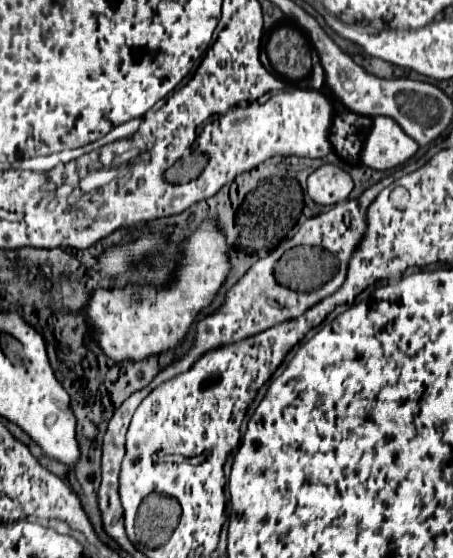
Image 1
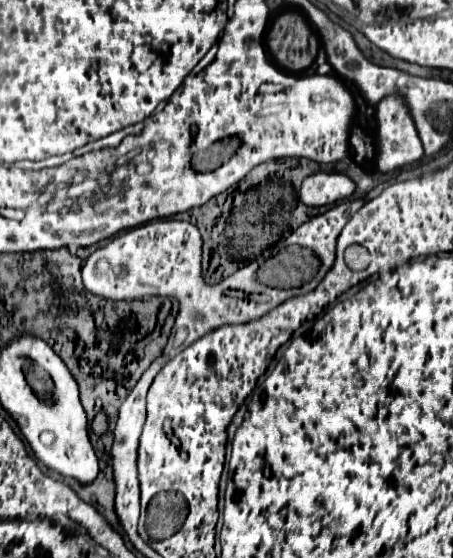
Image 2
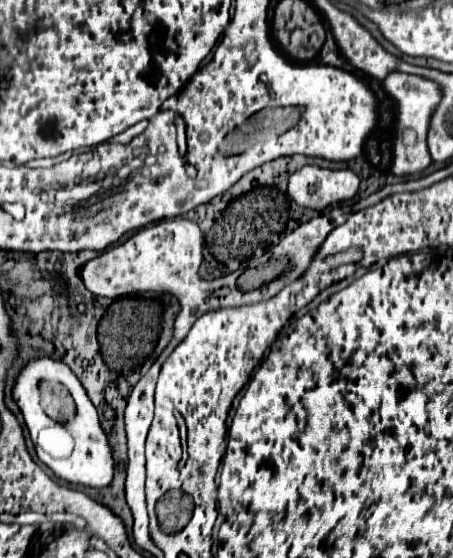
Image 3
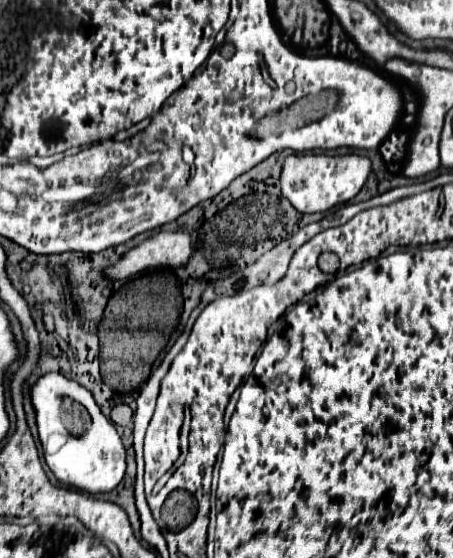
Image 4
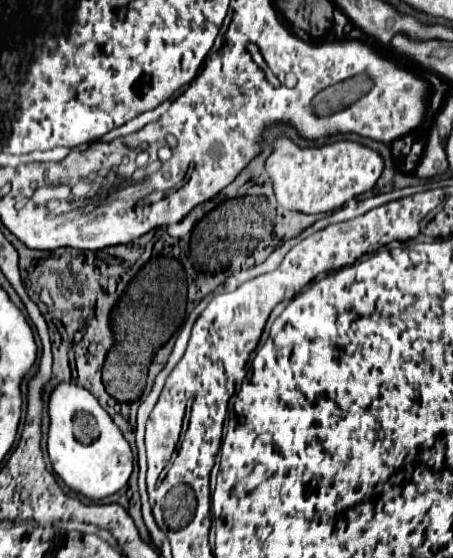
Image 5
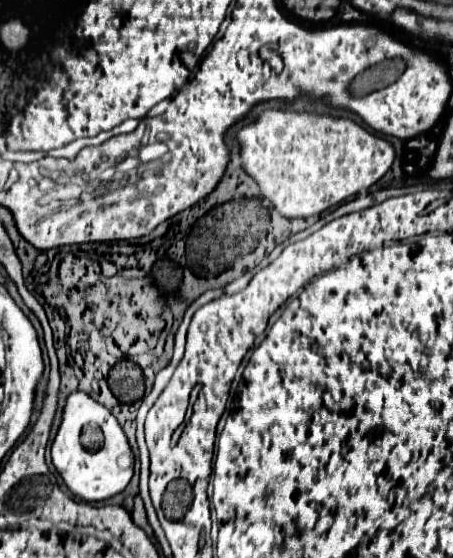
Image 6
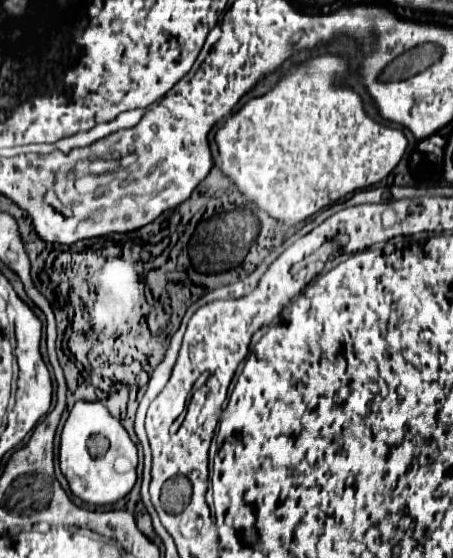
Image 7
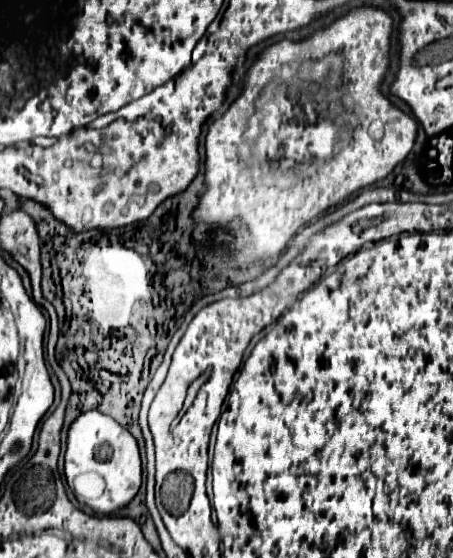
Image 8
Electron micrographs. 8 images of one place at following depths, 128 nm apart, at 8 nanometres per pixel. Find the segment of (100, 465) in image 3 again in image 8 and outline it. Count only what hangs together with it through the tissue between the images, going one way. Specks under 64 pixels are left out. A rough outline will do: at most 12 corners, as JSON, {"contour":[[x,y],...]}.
{"contour":[[98,410],[68,432],[64,475],[98,472],[100,514],[128,506],[142,484],[134,436]]}

